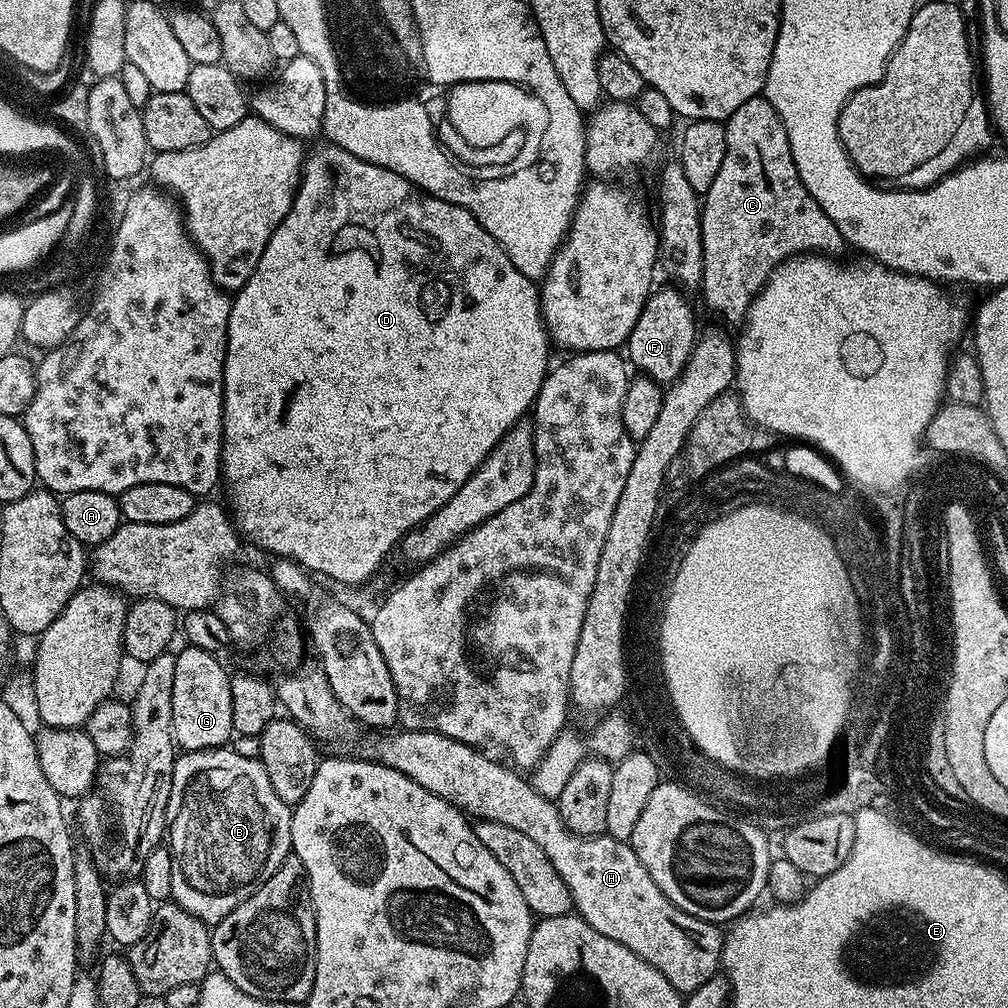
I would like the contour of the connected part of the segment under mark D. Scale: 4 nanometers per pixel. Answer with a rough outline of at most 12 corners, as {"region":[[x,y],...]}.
{"region":[[336,144],[232,296],[245,541],[364,584],[529,415],[537,281]]}

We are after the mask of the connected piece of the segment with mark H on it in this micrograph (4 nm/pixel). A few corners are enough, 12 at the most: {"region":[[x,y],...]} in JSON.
{"region":[[437,732],[361,742],[469,817],[538,842],[575,911],[682,994],[725,933],[674,906],[631,843]]}

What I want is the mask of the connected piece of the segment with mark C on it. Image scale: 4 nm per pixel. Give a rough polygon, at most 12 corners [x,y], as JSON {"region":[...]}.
{"region":[[763,95],[728,116],[700,288],[740,326],[779,264],[840,254]]}

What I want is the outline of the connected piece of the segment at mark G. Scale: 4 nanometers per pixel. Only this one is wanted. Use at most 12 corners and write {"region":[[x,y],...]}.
{"region":[[175,653],[172,739],[177,749],[233,739],[221,657]]}

